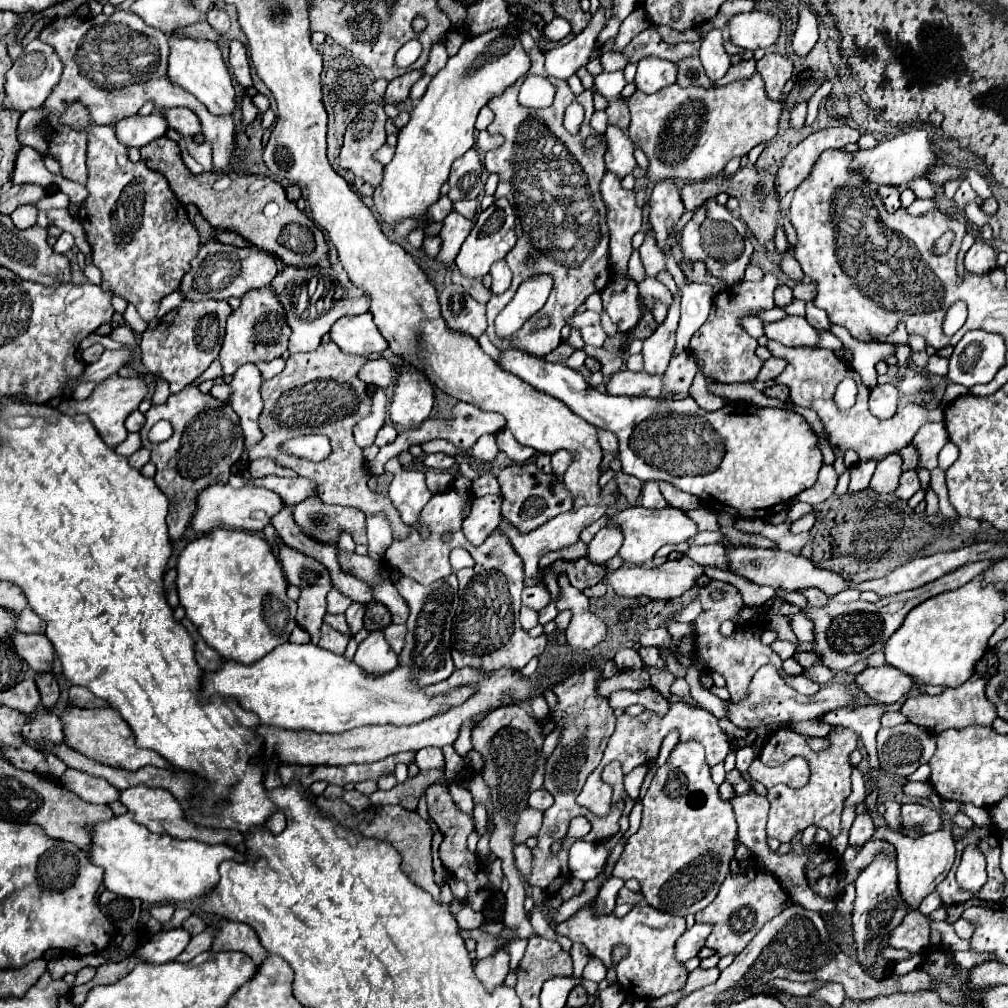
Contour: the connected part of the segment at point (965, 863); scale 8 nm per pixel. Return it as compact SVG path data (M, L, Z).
M968 846L964 850L962 860L958 864L958 870L956 870L956 880L964 890L968 890L972 894L976 894L984 886L984 882L986 882L986 860L976 846Z

